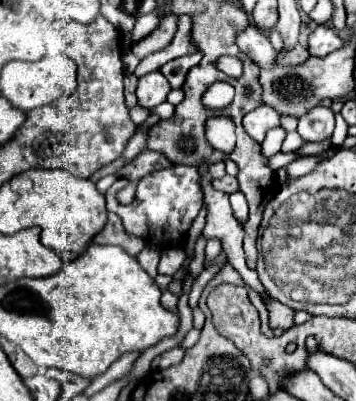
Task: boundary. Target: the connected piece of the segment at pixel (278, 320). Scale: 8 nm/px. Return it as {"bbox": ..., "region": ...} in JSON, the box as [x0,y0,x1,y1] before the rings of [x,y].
{"bbox":[267,298,295,330],"region":[[[271,298],[271,302],[267,304],[267,310],[269,310],[269,324],[271,324],[271,328],[279,328],[281,326],[281,328],[289,330],[293,326],[293,312],[295,310],[291,310],[289,306],[283,306],[281,302]]]}

